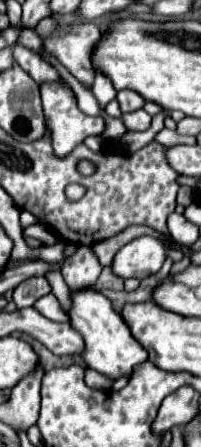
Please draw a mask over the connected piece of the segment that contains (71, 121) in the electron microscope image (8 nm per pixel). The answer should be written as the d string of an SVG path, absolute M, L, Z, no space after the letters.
M55 81L55 83L41 83L41 99L43 99L43 111L45 111L45 123L51 129L53 137L53 151L59 157L67 157L87 135L97 135L105 131L105 119L103 117L89 117L79 111L75 93L65 81Z

